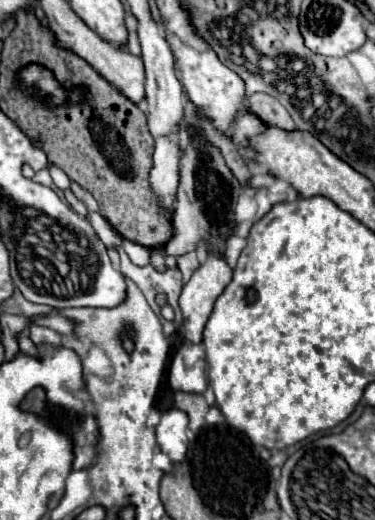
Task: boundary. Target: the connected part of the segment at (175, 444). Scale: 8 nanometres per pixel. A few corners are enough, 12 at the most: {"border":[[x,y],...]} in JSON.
{"border":[[161,412],[155,428],[159,448],[171,462],[185,460],[187,414]]}

